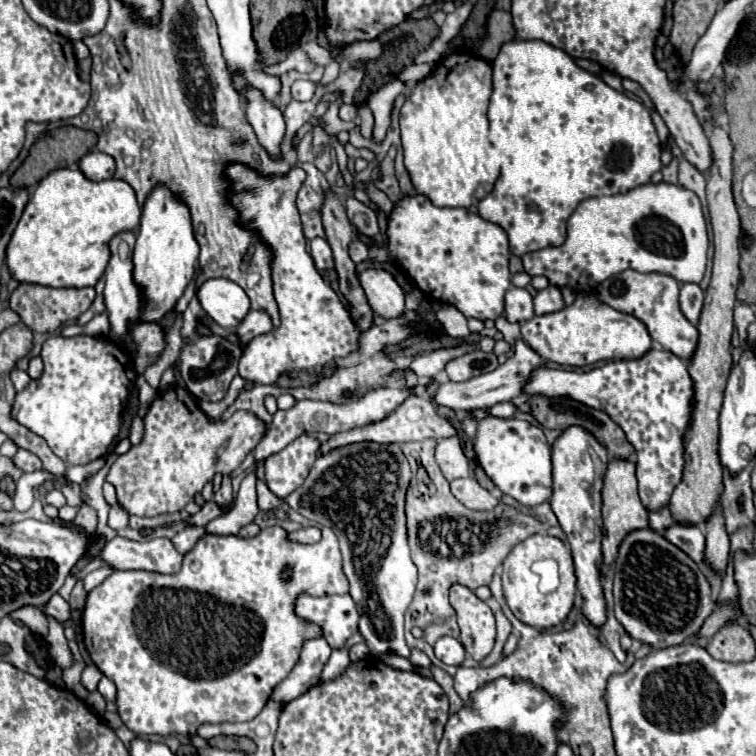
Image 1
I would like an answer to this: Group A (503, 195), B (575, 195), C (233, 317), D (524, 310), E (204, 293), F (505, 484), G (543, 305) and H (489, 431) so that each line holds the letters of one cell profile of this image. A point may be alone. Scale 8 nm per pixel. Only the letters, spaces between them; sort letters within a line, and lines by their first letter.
A B
C E
D
F H
G

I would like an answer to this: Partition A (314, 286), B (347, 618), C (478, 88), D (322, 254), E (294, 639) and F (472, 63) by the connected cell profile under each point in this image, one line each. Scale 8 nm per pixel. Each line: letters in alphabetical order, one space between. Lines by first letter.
A
B
C F
D
E

